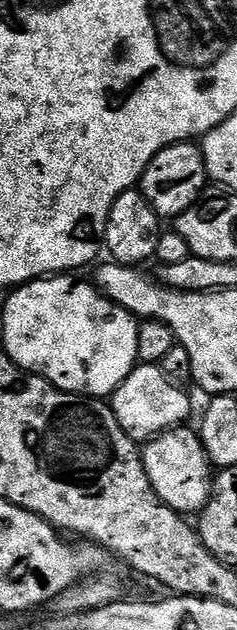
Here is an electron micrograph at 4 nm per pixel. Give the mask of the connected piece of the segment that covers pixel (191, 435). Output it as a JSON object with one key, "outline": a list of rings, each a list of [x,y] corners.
{"outline":[[[191,426],[170,428],[142,445],[143,469],[149,474],[149,486],[165,506],[191,518],[202,512],[211,497],[213,465],[205,454],[198,431]]]}

